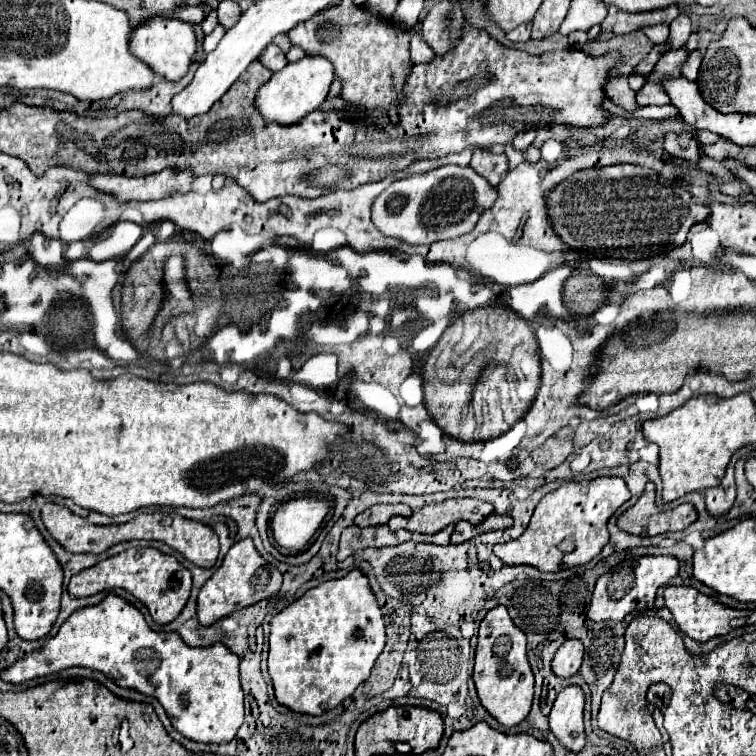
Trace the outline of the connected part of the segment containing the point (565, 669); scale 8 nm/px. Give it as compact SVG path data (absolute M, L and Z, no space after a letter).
M570 639L566 641L554 655L552 659L552 671L558 677L572 677L574 673L578 673L580 665L582 665L582 655L584 655L584 645L578 639Z

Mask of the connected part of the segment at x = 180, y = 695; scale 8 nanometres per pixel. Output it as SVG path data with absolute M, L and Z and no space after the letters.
M108 595L104 601L92 607L84 607L74 611L68 621L60 627L60 631L48 639L48 643L16 661L12 667L2 671L2 679L8 683L24 683L36 677L44 677L70 667L88 667L102 671L106 677L114 679L120 687L130 687L146 695L154 695L162 707L166 709L172 727L184 737L198 743L230 743L236 737L236 731L244 723L244 693L238 677L240 659L226 645L210 645L210 647L190 647L180 641L178 633L166 631L156 633L148 627L142 613L124 601L118 595Z

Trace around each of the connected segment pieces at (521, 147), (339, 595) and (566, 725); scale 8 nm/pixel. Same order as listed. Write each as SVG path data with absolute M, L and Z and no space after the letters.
M528 129L528 131L520 133L520 137L516 137L516 139L512 141L512 145L516 147L516 151L520 151L520 153L526 153L526 149L532 145L534 137L536 137L536 131L534 131L534 129Z
M360 569L350 571L342 579L326 581L306 591L300 599L290 603L270 621L268 673L274 683L276 701L296 713L306 715L322 715L334 709L344 699L348 699L360 683L368 679L384 645L384 615L380 613L380 605L370 589L368 577Z
M578 685L562 689L550 711L550 731L570 751L580 751L586 743L582 713L584 691Z

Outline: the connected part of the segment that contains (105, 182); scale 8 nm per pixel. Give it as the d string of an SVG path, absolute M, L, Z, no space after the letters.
M164 169L160 173L152 173L146 177L120 177L110 173L92 173L92 185L100 191L114 193L120 201L148 201L148 199L162 199L176 191L190 191L190 183L194 173L188 171L174 171Z

